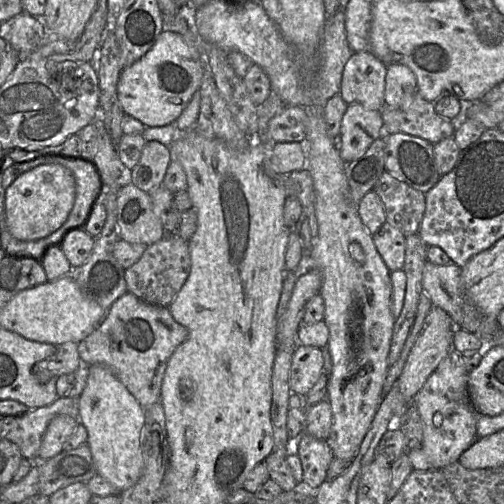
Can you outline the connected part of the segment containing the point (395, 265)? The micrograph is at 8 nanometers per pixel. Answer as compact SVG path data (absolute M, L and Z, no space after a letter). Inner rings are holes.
M385 222L372 235L377 252L390 272L402 270L405 261L404 234Z

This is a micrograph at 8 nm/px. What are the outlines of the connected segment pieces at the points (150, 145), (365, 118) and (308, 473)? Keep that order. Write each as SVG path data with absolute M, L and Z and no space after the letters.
M146 141L138 163L130 169L130 183L149 193L161 186L171 162L170 148L158 141Z
M359 103L348 104L339 133L339 152L342 160L345 163L355 160L383 134L381 111L366 109Z
M304 432L298 438L297 450L303 469L303 481L300 485L317 490L327 480L327 470L334 459L332 450L326 440Z

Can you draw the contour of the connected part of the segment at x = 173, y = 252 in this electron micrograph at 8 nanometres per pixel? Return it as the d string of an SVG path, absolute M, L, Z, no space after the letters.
M168 234L167 238L148 246L142 257L125 270L127 291L146 303L168 307L187 280L190 268L188 241Z

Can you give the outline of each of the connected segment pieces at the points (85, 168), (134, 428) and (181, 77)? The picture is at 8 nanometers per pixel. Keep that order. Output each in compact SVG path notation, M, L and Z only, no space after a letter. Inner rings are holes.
M57 158L50 162L37 163L36 166L43 164L60 164L69 169L75 178L76 196L74 206L66 222L56 231L58 233L60 230L75 226L83 220L95 199L98 182L92 166L84 162Z
M100 364L88 366L87 383L79 396L78 420L87 430L87 445L97 474L108 480L119 492L134 485L144 468L144 408L107 367Z
M162 31L144 56L121 71L117 82L117 98L123 112L140 121L145 127L174 124L193 94L199 91L203 75L204 53L201 49L190 46L178 33Z

